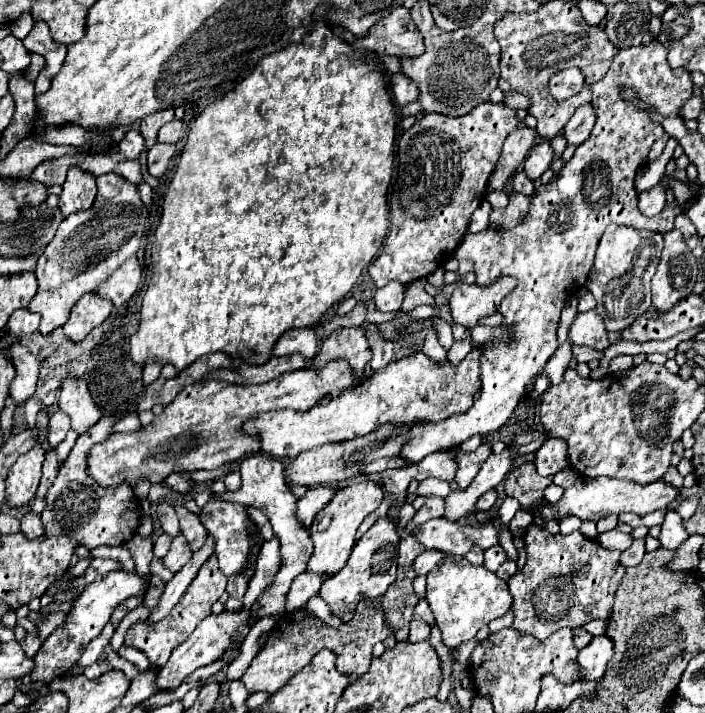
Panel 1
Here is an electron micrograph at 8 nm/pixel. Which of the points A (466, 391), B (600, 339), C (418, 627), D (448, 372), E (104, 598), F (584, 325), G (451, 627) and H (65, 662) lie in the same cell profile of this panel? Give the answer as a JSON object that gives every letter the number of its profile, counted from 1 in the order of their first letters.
{"A":1,"B":2,"C":3,"D":1,"E":4,"F":2,"G":5,"H":4}

